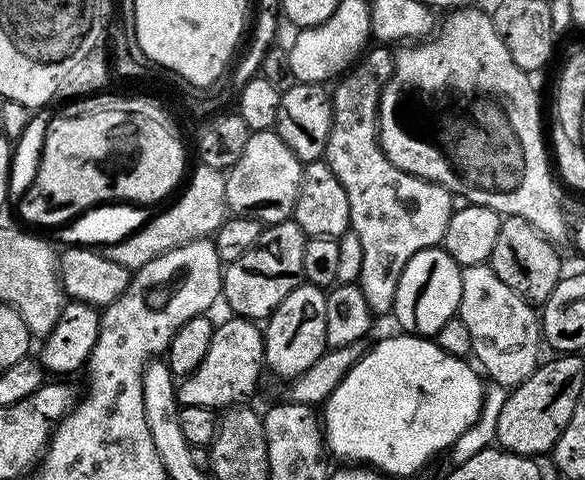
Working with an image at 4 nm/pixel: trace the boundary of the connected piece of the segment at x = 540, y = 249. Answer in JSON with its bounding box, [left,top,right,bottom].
[488,216,564,306]

